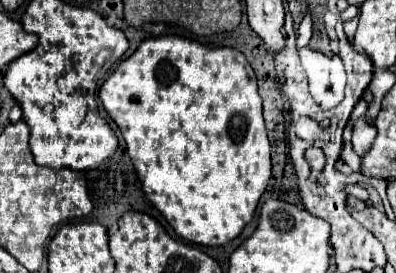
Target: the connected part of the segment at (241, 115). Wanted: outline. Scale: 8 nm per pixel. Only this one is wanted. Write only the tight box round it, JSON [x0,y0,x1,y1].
[98,35,272,247]

